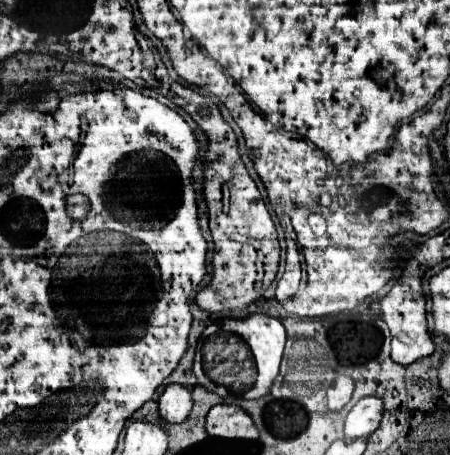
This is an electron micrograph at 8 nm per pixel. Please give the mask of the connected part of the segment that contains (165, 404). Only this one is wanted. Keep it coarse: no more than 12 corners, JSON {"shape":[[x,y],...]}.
{"shape":[[169,384],[159,398],[167,424],[183,422],[191,412],[191,394]]}

